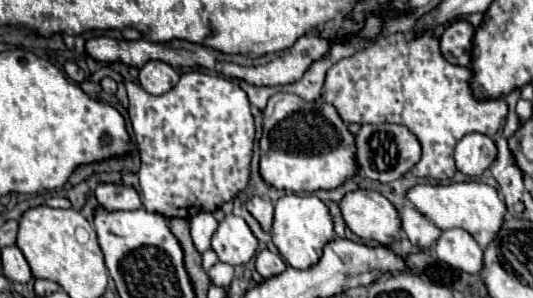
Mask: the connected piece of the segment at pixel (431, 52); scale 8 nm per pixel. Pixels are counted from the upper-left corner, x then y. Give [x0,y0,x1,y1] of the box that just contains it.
[323,31,507,181]

